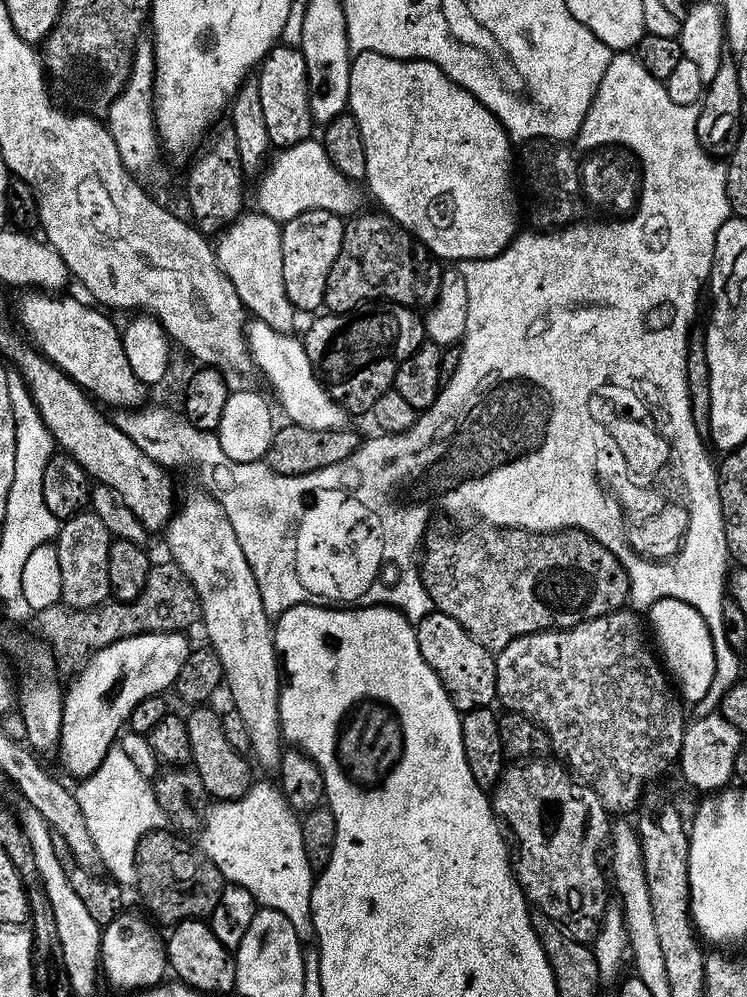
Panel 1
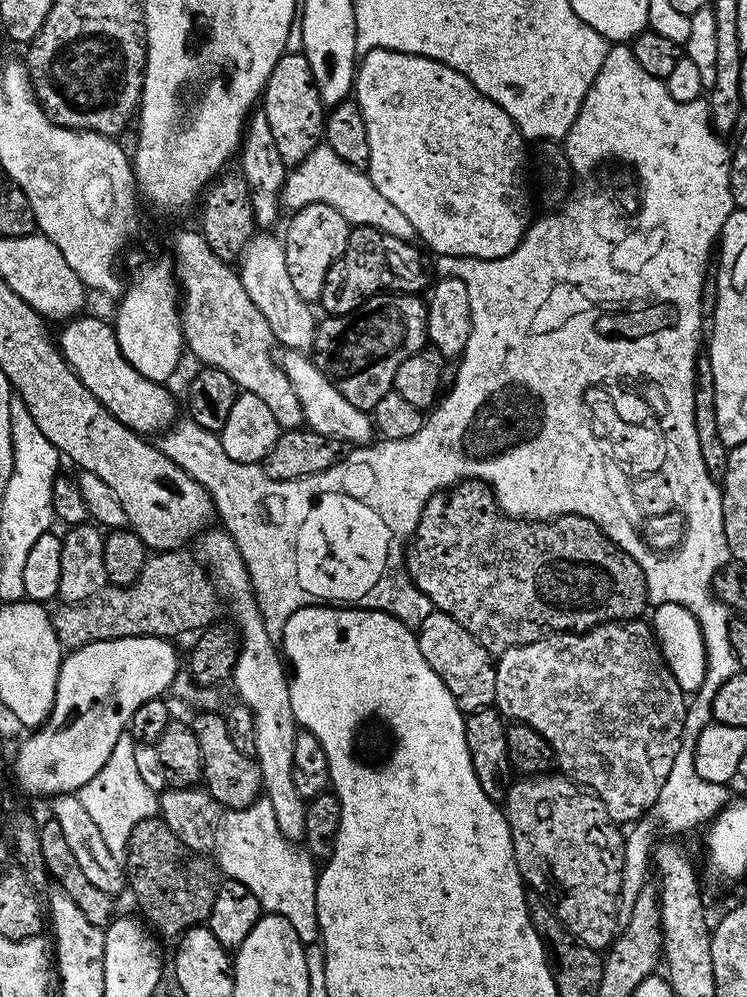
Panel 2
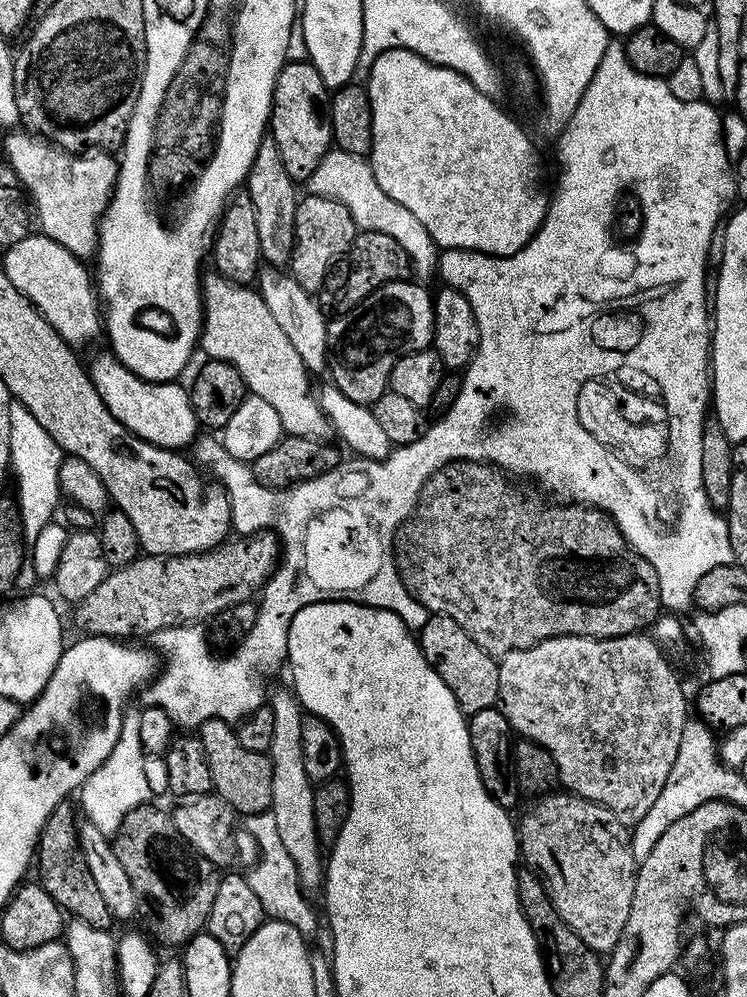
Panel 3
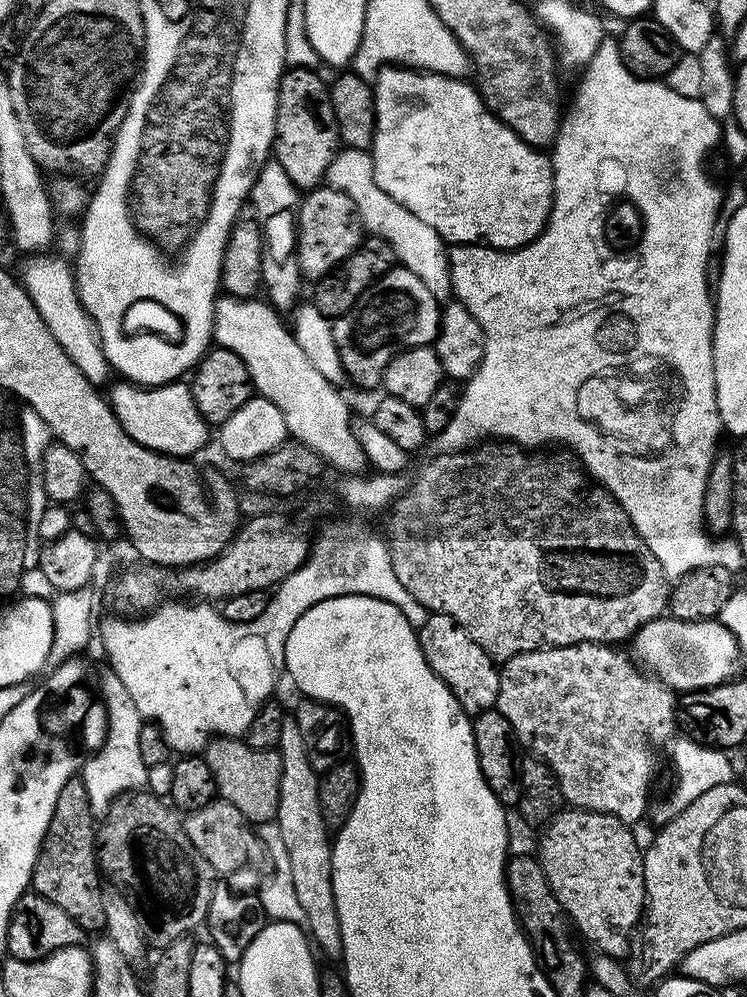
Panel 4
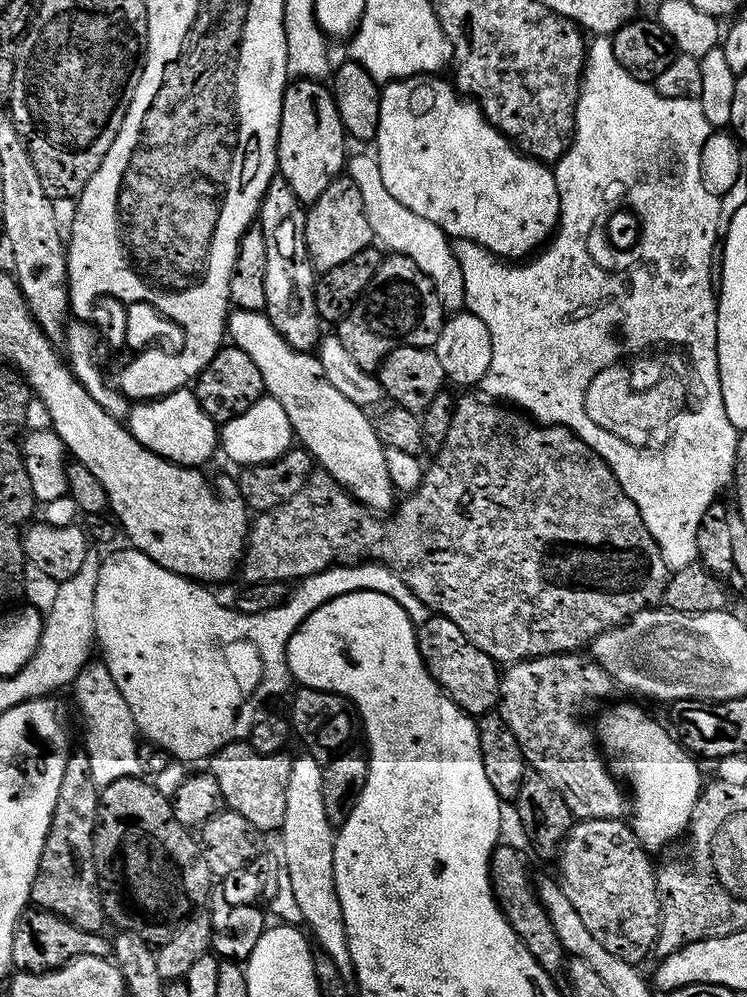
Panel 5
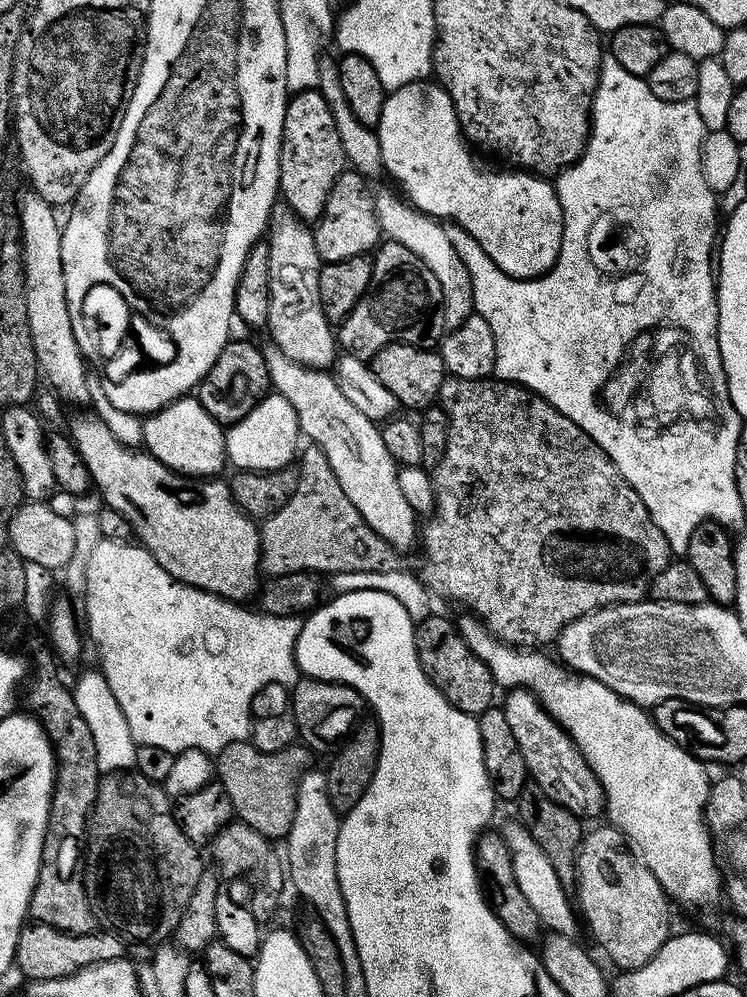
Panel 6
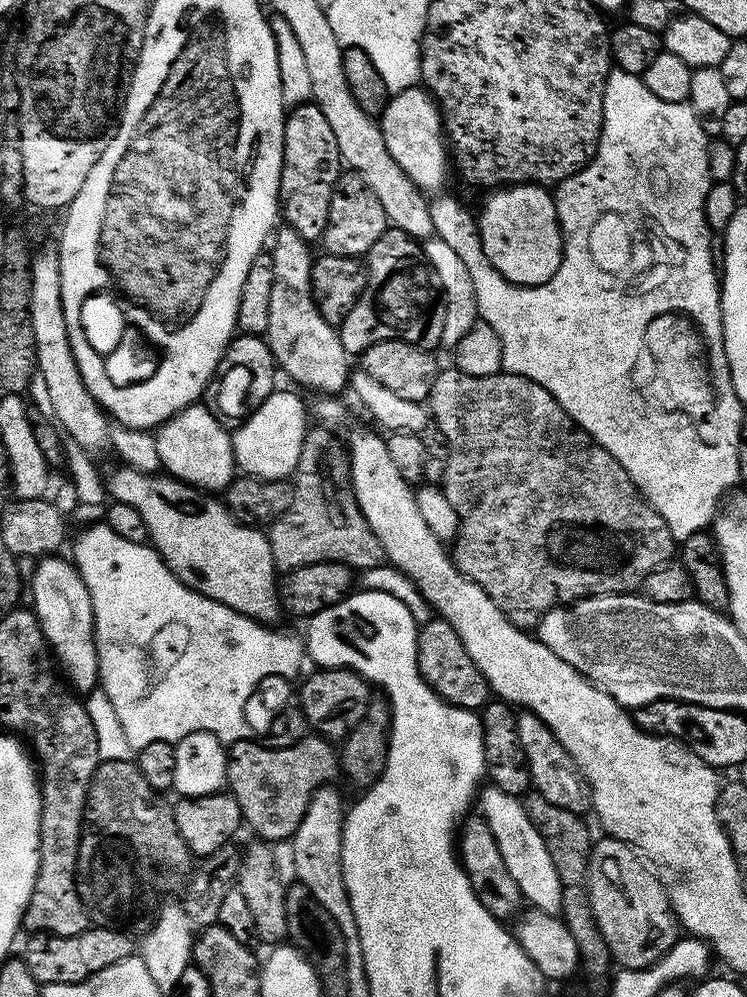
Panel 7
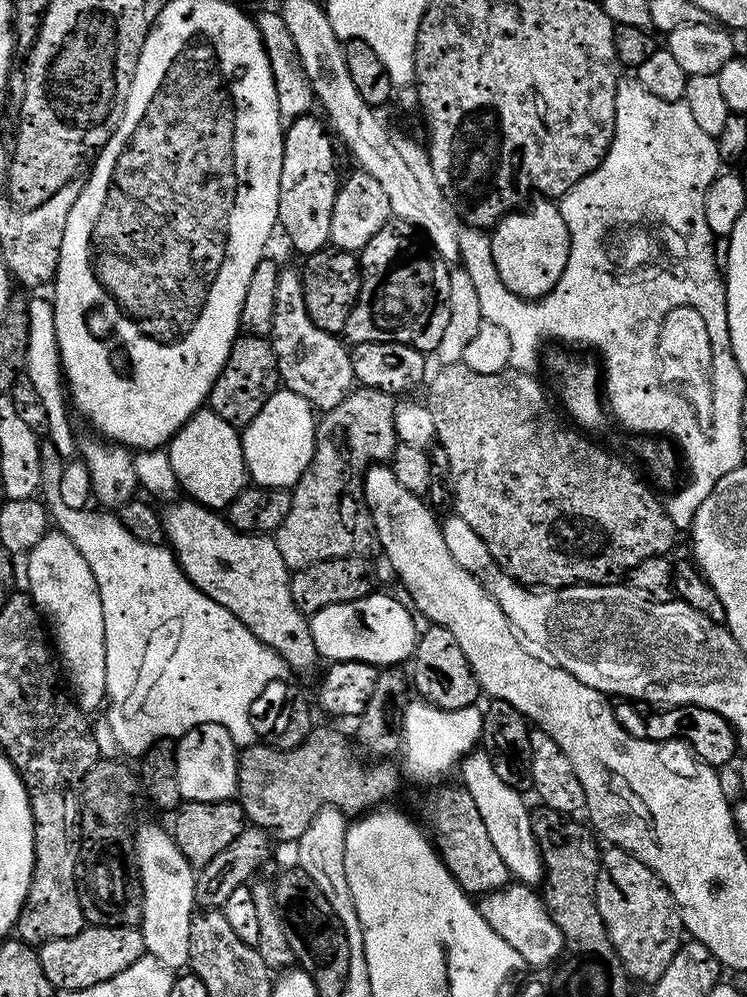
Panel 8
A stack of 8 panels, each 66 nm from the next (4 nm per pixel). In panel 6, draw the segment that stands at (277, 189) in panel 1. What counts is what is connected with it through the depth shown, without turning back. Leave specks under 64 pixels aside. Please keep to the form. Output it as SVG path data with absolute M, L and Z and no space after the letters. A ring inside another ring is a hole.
M377 191L375 198L381 233L387 239L406 246L406 250L414 250L414 254L418 254L418 258L422 258L422 262L430 266L430 274L438 278L438 286L442 286L444 299L445 329L451 330L462 326L462 322L466 322L466 318L473 315L474 290L470 286L470 270L466 270L466 265L462 262L462 258L458 258L454 246L450 246L448 228L441 221L417 212L403 199L395 200L388 192Z

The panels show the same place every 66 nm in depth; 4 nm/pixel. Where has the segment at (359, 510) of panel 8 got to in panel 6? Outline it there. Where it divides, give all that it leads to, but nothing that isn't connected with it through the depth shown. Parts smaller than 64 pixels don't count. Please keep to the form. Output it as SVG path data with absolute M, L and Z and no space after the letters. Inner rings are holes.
M315 446L301 451L298 456L298 490L278 510L259 525L260 566L268 576L281 576L295 572L335 574L337 572L391 572L398 556L358 514L354 502L342 494L342 486L330 470L326 454Z

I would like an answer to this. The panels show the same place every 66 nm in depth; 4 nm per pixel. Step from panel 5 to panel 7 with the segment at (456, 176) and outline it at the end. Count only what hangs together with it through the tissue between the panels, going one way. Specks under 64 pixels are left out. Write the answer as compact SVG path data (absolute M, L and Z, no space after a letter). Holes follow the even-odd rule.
M420 86L395 93L380 113L378 123L382 138L386 138L390 158L394 158L394 162L398 162L404 173L425 193L439 193L448 172L450 176L450 152L446 147L440 110L431 95ZM513 184L493 191L492 196L484 204L484 209L478 212L478 231L480 234L480 249L490 258L494 270L502 274L512 284L531 286L544 284L554 278L554 270L564 257L564 237L560 220L556 216L556 201L553 193L547 187L539 184Z

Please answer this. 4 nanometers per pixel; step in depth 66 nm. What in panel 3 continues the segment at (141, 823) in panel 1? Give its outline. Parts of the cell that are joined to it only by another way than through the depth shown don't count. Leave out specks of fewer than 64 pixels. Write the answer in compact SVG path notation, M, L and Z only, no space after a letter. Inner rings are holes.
M125 711L122 730L118 734L118 742L114 750L110 750L110 758L90 774L79 789L80 804L84 807L87 823L105 834L114 834L120 828L120 823L130 814L130 810L145 807L146 774L144 773L145 754L138 742L139 711Z

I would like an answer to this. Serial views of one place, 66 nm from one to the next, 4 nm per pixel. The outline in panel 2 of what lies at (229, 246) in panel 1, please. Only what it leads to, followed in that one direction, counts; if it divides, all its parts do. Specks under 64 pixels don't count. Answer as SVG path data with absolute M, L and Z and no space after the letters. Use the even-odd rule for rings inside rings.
M272 234L253 235L238 257L238 275L242 286L246 286L246 294L250 294L250 302L254 302L254 306L262 310L262 318L270 322L275 343L285 344L283 347L293 352L307 353L316 337L318 316L312 313L313 305L309 301L298 298L290 282L281 237L268 235Z

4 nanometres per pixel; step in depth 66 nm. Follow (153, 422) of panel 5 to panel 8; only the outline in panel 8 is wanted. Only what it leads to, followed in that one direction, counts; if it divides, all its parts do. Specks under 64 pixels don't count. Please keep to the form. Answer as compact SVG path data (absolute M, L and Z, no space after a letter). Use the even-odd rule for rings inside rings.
M207 406L201 407L199 412L194 413L172 435L172 439L166 445L166 451L183 495L210 509L227 509L228 504L234 502L234 498L238 498L238 494L249 483L250 477L244 461L244 442L241 433L230 422L226 422L226 418L218 418L218 414L214 414Z

